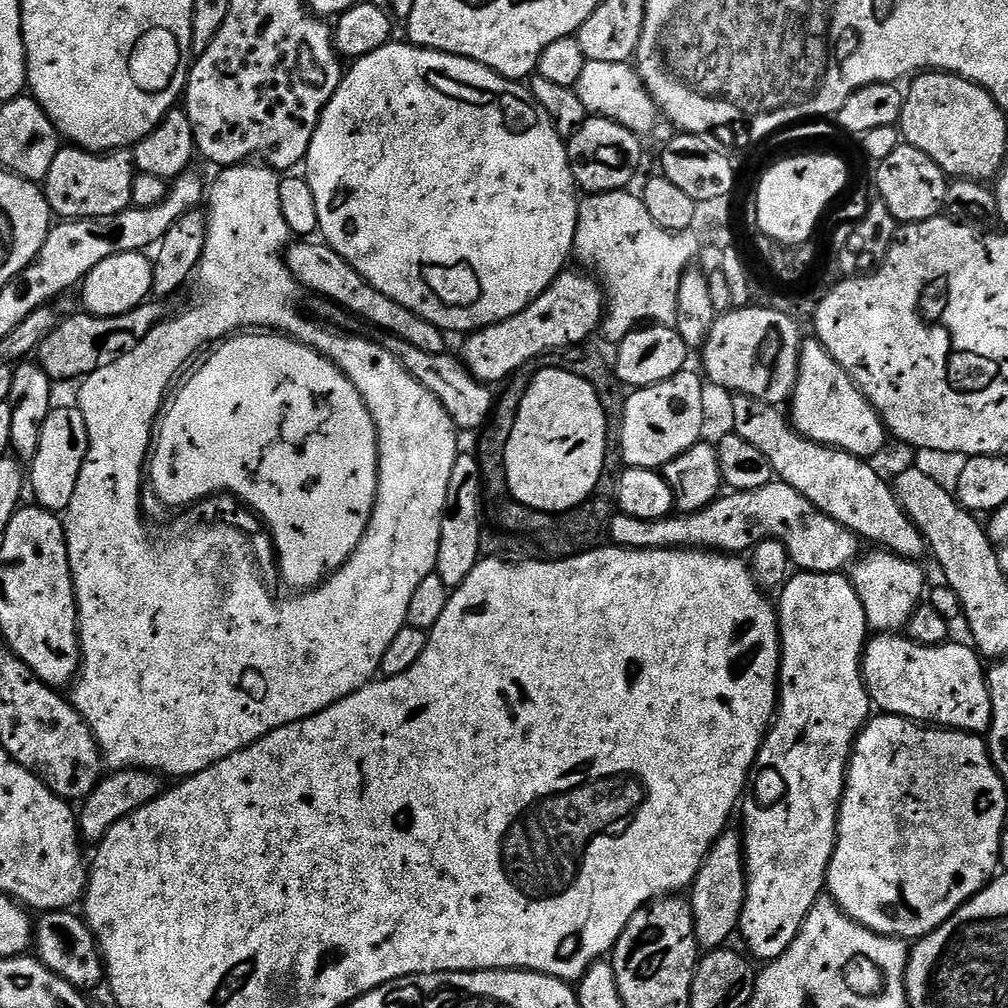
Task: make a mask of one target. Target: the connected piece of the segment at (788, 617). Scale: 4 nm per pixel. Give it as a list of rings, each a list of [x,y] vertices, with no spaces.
[[[797,571],[789,575],[779,589],[780,604],[778,603],[778,619],[780,622],[780,682],[778,685],[778,703],[776,714],[764,738],[764,745],[756,755],[756,764],[750,773],[750,783],[742,797],[742,812],[744,808],[744,828],[742,839],[744,842],[744,874],[748,882],[748,889],[744,895],[744,905],[740,915],[738,929],[739,939],[744,939],[744,944],[749,948],[757,961],[771,962],[777,960],[794,942],[800,933],[804,919],[810,914],[816,900],[821,899],[828,882],[828,867],[832,864],[832,855],[836,845],[836,823],[840,813],[840,800],[844,797],[844,790],[848,778],[848,759],[852,756],[852,747],[860,736],[874,712],[872,699],[868,696],[868,688],[864,684],[862,665],[864,662],[864,645],[870,639],[870,629],[866,610],[862,610],[862,598],[854,590],[851,579],[844,572],[806,572]]]

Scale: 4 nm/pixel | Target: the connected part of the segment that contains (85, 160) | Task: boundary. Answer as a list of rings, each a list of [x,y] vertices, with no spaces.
[[[61,146],[60,149],[56,152],[56,157],[54,158],[54,162],[50,162],[50,174],[46,174],[46,178],[42,182],[42,191],[44,197],[48,199],[48,205],[52,208],[53,213],[61,221],[65,220],[101,220],[102,218],[106,218],[107,216],[113,216],[114,214],[118,214],[119,212],[125,212],[127,208],[132,207],[132,191],[134,190],[134,178],[138,175],[136,166],[134,163],[134,156],[131,151],[128,150],[117,150],[114,152],[87,152],[84,148],[78,148],[75,146]]]

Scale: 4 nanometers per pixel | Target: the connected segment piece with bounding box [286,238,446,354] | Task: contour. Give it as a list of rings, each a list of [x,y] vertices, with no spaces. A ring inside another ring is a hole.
[[[304,238],[299,242],[289,243],[286,249],[288,269],[292,272],[292,279],[301,289],[309,288],[307,290],[309,293],[333,300],[344,309],[345,313],[360,317],[365,325],[372,327],[373,324],[373,329],[403,338],[405,342],[418,346],[418,350],[427,350],[429,354],[445,354],[444,329],[426,322],[426,318],[414,314],[414,310],[398,306],[394,298],[386,298],[386,294],[374,290],[374,286],[370,286],[370,282],[366,282],[366,278],[362,278],[362,274],[358,274],[358,270],[354,270],[354,266],[350,266],[350,262],[346,262],[346,258],[342,258],[326,242],[312,243],[316,242]]]

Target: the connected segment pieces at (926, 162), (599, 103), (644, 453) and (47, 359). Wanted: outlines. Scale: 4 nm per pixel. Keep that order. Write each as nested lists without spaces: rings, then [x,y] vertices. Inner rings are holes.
[[[901,142],[890,154],[890,158],[879,161],[876,168],[876,188],[879,199],[884,201],[885,206],[890,210],[890,214],[901,225],[920,224],[924,220],[932,220],[945,211],[944,199],[946,190],[950,183],[949,177],[922,150],[918,150],[914,145]]]
[[[586,62],[582,66],[582,74],[575,86],[578,98],[582,98],[582,106],[586,106],[589,114],[604,116],[608,120],[626,126],[626,130],[637,134],[651,133],[652,127],[658,123],[658,109],[640,81],[640,73],[631,63],[622,62]]]
[[[692,370],[679,372],[666,382],[658,382],[649,388],[637,388],[632,397],[624,404],[624,417],[620,420],[620,452],[624,455],[624,464],[629,468],[663,469],[678,454],[690,450],[690,446],[701,443],[700,431],[704,428],[704,388],[706,384]]]
[[[145,302],[134,310],[117,316],[68,315],[40,344],[38,366],[53,382],[76,382],[94,374],[94,370],[102,370],[102,366],[110,366],[110,362],[118,362],[118,358],[130,354],[130,350],[141,344],[150,334],[150,330],[154,330],[165,319],[166,313],[160,304],[163,303]]]

